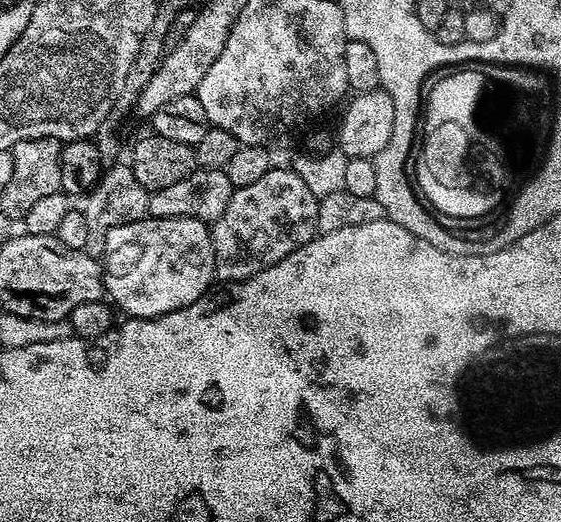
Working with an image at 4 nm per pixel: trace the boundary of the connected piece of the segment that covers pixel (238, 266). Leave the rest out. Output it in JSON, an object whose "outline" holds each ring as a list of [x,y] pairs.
{"outline":[[[272,168],[254,184],[235,187],[225,212],[221,212],[219,219],[209,226],[215,253],[215,278],[223,284],[243,282],[247,278],[257,276],[265,268],[285,260],[289,252],[297,252],[297,248],[301,248],[316,237],[318,211],[319,199],[313,196],[313,192],[309,192],[305,180],[301,180],[301,176],[297,176],[293,168],[287,170]]]}

